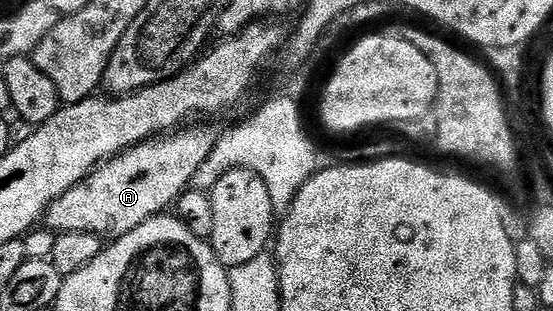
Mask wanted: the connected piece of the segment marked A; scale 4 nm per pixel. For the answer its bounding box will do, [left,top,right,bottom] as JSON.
[44,125,218,241]

